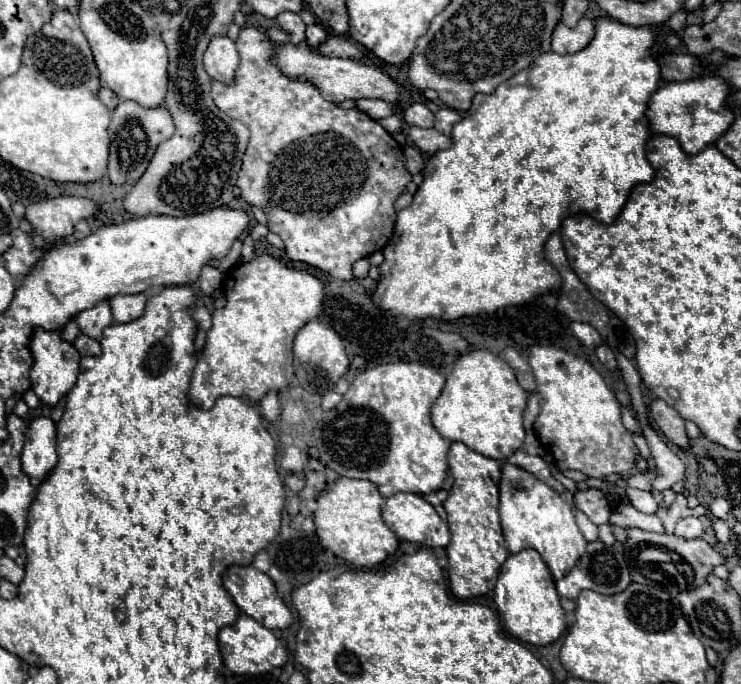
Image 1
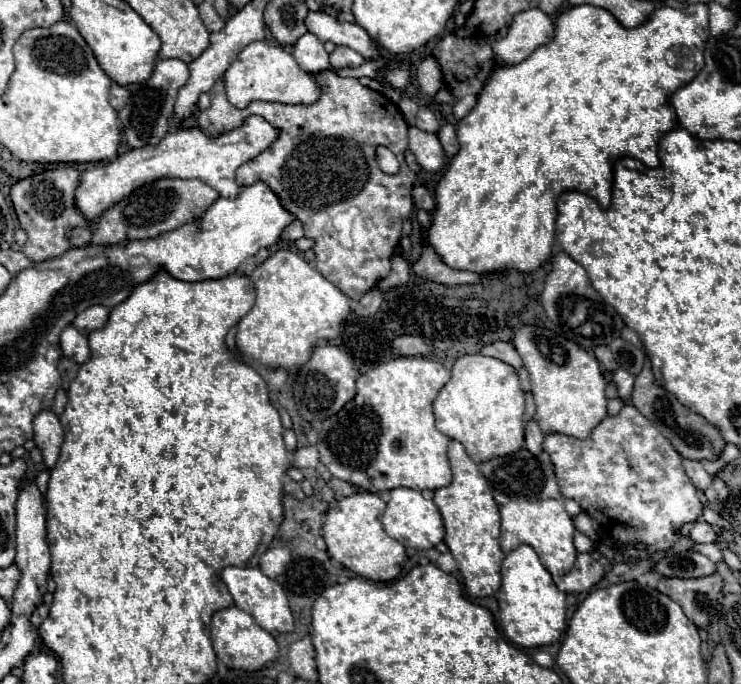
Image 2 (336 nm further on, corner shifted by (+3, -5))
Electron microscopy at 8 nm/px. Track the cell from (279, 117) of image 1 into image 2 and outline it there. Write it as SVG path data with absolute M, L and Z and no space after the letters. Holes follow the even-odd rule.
M324 70L316 76L322 82L322 96L314 104L268 104L268 102L252 102L246 110L238 110L226 98L224 82L216 82L210 94L210 108L200 110L196 116L198 126L206 134L220 134L222 130L234 130L240 126L246 116L258 114L266 118L272 126L278 126L280 136L270 150L264 150L258 158L242 164L238 168L236 180L240 186L250 186L258 180L266 182L280 198L282 206L292 212L302 224L306 238L316 240L316 268L320 274L338 286L348 298L360 300L378 280L390 274L390 260L394 248L402 238L402 222L408 216L406 212L414 210L412 188L416 182L416 174L406 166L404 152L408 150L408 124L398 110L398 106L388 100L384 94L362 86L356 78L340 78L332 70ZM376 146L388 146L396 158L400 160L400 172L396 176L384 174L376 164Z

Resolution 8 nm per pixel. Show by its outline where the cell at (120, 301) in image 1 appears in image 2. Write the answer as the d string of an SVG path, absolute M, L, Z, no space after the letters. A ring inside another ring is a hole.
M96 304L96 306L90 306L88 310L80 312L80 314L74 318L72 326L74 326L80 334L90 334L92 330L102 328L102 326L106 324L106 318L108 318L108 308Z

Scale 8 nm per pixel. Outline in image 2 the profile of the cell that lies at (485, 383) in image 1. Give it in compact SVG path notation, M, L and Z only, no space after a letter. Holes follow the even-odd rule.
M482 354L460 356L452 366L450 382L434 400L434 416L436 428L462 442L476 464L524 446L524 392L516 370L502 360Z

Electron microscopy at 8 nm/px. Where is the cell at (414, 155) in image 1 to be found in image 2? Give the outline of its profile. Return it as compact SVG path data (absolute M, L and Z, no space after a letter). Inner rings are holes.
M416 186L414 188L414 204L416 204L416 208L420 208L420 210L426 210L426 212L432 212L434 210L434 198L432 198L432 194L424 188L424 186Z

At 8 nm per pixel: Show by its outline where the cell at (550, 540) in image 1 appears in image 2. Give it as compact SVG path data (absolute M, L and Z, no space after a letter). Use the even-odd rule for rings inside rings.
M526 448L482 462L478 468L488 480L494 500L500 506L502 530L499 542L502 550L510 552L520 544L528 544L536 550L538 558L552 576L568 574L576 562L574 524L564 510L564 496L560 494L554 472L544 472L538 458Z

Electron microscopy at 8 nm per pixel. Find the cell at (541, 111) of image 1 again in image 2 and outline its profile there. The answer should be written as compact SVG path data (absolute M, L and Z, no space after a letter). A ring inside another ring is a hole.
M688 4L682 10L676 8L656 8L650 18L636 26L636 28L624 28L608 10L596 8L596 6L574 6L564 10L558 20L556 20L556 32L554 38L548 46L540 46L530 58L516 66L496 66L492 72L490 80L478 94L478 102L474 110L458 122L458 142L460 142L460 152L452 158L448 172L436 186L436 210L434 210L434 220L430 224L428 236L424 242L432 244L440 258L456 268L456 270L472 270L472 272L502 272L502 270L520 270L520 272L532 272L540 268L550 256L552 256L552 242L554 242L554 224L556 224L556 200L562 192L566 190L580 190L584 194L592 194L598 200L598 204L606 210L610 208L610 188L612 188L612 168L616 160L620 158L636 158L648 168L656 168L660 164L658 160L658 142L660 138L674 130L678 124L674 106L670 102L672 94L692 82L696 74L704 68L704 44L706 44L706 34L709 24L709 9L706 4Z

